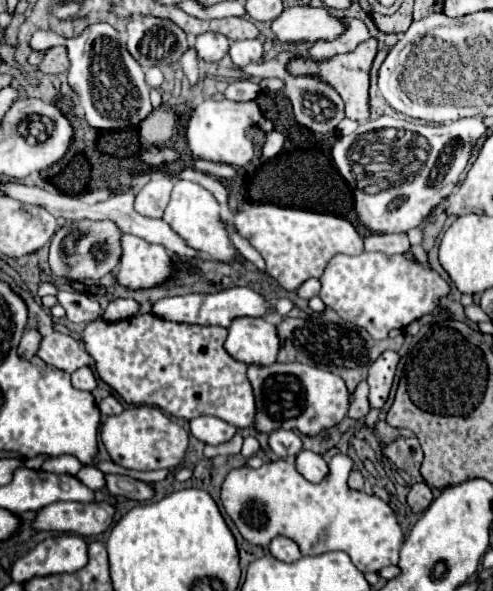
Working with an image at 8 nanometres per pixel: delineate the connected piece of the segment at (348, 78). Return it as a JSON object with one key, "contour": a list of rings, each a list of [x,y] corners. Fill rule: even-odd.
{"contour":[[[371,38],[363,44],[359,44],[359,48],[355,48],[353,52],[333,56],[331,60],[291,58],[287,64],[287,72],[291,72],[293,76],[315,76],[319,80],[325,80],[343,98],[347,118],[363,122],[369,118],[369,94],[367,94],[367,90],[369,90],[369,70],[371,70],[371,62],[373,62],[375,54],[377,54],[377,40]]]}

